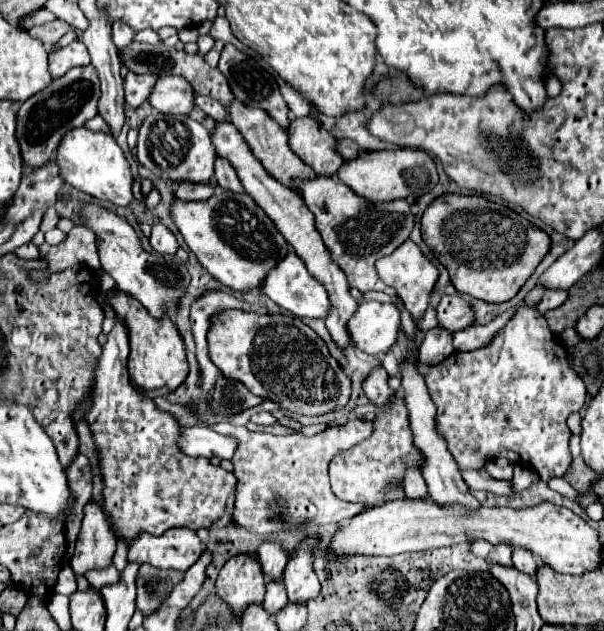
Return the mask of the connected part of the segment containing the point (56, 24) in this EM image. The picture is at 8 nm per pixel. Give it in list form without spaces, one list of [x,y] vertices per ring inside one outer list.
[[[54,20],[54,22],[48,22],[48,24],[42,24],[42,26],[34,26],[32,30],[28,30],[30,34],[34,34],[38,40],[42,40],[46,46],[52,46],[56,40],[60,40],[66,32],[76,32],[76,36],[82,36],[82,30],[62,22],[62,20]]]

